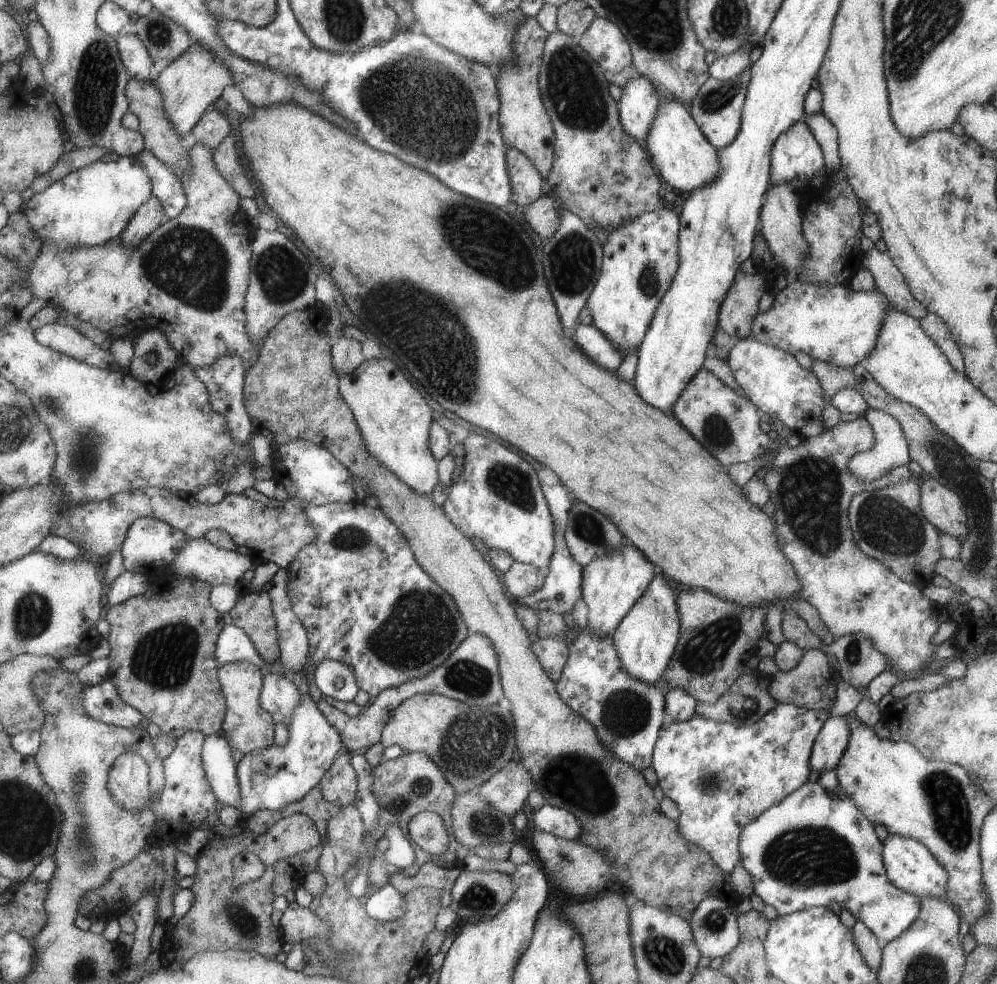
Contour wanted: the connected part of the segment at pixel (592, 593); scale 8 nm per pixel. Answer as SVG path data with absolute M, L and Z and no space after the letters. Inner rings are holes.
M629 542L613 549L608 555L596 557L582 567L582 599L587 607L586 625L590 632L600 637L611 634L656 572L655 566Z

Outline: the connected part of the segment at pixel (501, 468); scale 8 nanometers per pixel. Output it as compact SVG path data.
M468 433L463 442L451 448L455 466L451 473L446 501L442 504L448 519L469 539L479 538L485 547L498 548L509 553L514 561L532 564L535 568L547 567L554 552L555 524L547 498L539 488L539 480L531 464L525 462L517 452L487 436Z

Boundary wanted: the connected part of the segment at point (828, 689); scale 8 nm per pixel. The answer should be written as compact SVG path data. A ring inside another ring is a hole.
M807 649L794 666L786 673L776 672L771 676L768 691L773 700L781 704L792 704L806 709L829 710L834 702L836 682L840 679L835 668L831 667L823 650Z

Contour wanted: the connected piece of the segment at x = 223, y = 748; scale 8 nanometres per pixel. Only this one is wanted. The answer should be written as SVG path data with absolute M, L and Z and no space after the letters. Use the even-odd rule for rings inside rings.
M221 733L207 735L204 737L201 758L217 800L220 800L223 806L237 807L240 803L240 788L231 749Z

